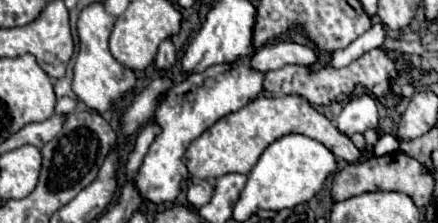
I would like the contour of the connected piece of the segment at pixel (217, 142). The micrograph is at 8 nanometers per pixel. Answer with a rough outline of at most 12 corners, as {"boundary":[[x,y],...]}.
{"boundary":[[300,95],[258,97],[186,151],[192,177],[248,175],[300,133],[354,163],[362,151]]}

